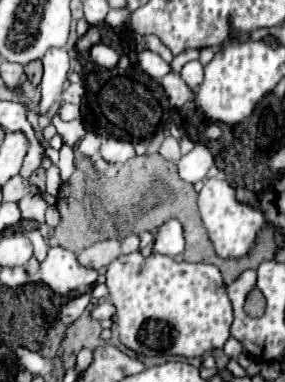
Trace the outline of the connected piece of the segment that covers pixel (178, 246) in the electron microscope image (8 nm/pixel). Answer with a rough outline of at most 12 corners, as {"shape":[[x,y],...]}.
{"shape":[[168,219],[154,253],[176,257],[184,251],[182,225]]}

